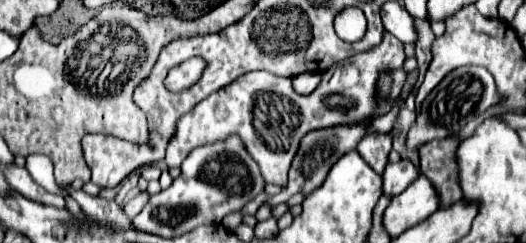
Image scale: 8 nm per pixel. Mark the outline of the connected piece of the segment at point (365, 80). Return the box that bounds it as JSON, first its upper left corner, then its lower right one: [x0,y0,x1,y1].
[166,33,404,185]

